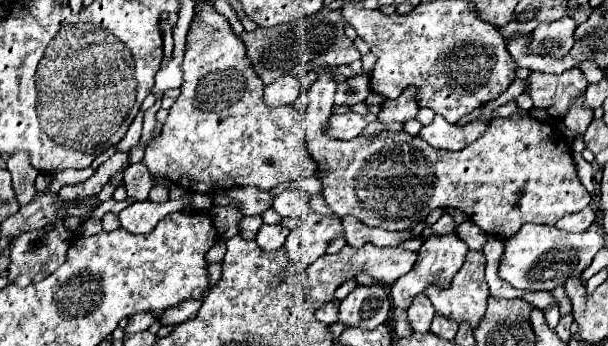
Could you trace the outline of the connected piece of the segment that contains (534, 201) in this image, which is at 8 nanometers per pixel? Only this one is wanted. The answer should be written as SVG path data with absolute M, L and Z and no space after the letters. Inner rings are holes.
M320 68L316 70L316 74L318 78L306 94L306 112L302 122L306 130L308 150L326 172L326 176L320 178L324 184L322 196L332 212L340 218L356 216L366 226L382 226L384 230L412 230L418 222L426 220L426 216L434 208L458 208L470 220L474 220L474 224L480 226L482 232L496 238L510 238L526 222L554 226L562 216L580 212L592 202L590 194L578 180L568 140L564 138L562 130L550 122L540 122L528 112L518 110L508 118L494 118L488 124L484 136L480 136L476 142L468 144L460 152L436 150L420 136L410 136L406 132L358 136L354 140L332 140L324 134L324 130L328 118L332 116L336 74L330 68ZM396 170L408 170L408 174L396 176Z

